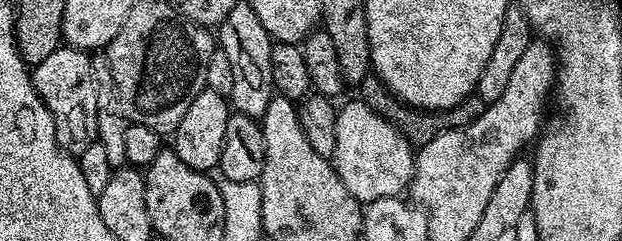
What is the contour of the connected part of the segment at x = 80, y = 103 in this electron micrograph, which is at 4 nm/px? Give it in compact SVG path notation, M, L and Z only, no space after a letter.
M66 44L60 45L46 60L33 67L31 79L45 108L49 108L53 116L57 144L72 156L85 152L85 148L96 141L98 132L97 88L91 71L91 54Z

